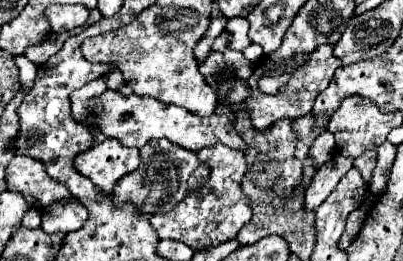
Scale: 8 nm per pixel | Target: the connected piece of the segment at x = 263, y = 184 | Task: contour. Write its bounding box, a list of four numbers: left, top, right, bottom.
[236,111,303,244]

